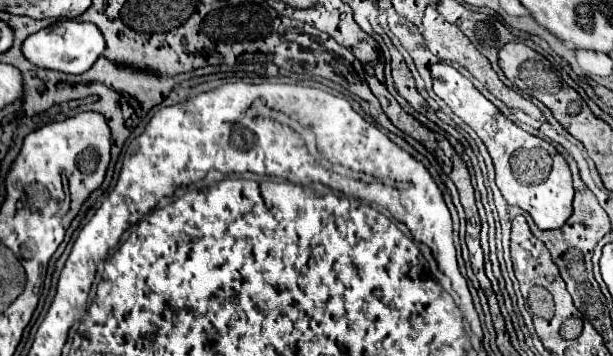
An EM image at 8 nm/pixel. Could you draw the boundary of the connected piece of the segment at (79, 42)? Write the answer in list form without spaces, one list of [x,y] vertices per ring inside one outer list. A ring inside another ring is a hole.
[[[63,19],[53,23],[51,27],[45,27],[29,35],[23,41],[21,51],[27,57],[27,61],[31,61],[35,67],[63,71],[63,73],[85,73],[97,61],[97,57],[105,51],[105,39],[93,23]]]

